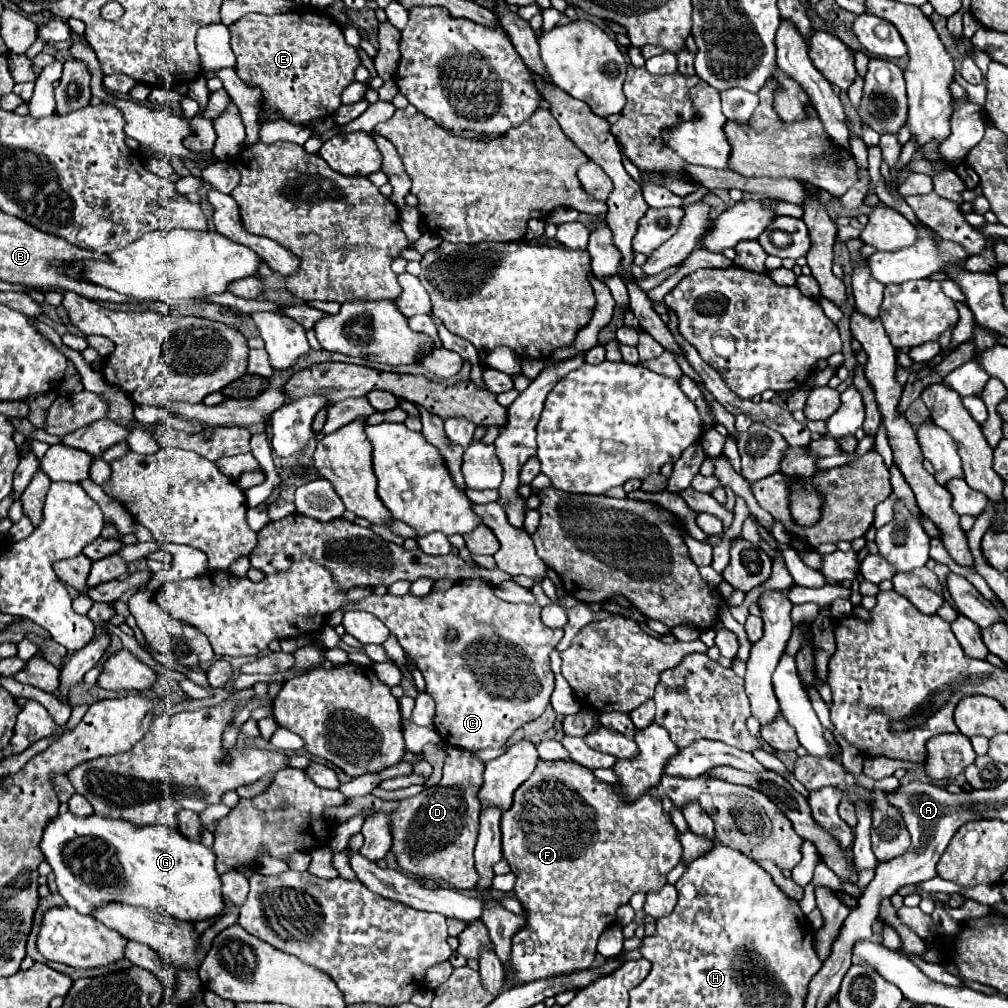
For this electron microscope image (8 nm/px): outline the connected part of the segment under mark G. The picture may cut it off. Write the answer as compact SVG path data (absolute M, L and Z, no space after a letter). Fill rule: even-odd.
M65 812L63 816L57 816L47 824L41 840L41 850L57 876L57 888L59 894L65 898L65 906L75 908L79 914L85 916L93 916L95 908L107 902L141 906L151 912L187 922L217 918L225 908L221 894L221 878L215 870L213 850L203 846L201 842L187 840L181 832L167 830L165 826L135 828L131 822L125 820L111 820L97 814L81 818Z

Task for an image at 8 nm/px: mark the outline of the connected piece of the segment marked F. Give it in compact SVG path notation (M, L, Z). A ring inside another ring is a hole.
M555 760L555 762L539 762L535 772L531 774L529 780L523 782L523 788L519 788L519 792L515 792L513 798L513 806L503 814L501 818L501 848L503 848L503 858L507 860L507 864L511 866L511 872L515 874L515 886L513 892L517 896L517 900L521 902L523 910L525 910L525 926L513 936L513 974L515 980L505 982L507 988L513 988L517 984L525 984L531 980L541 980L541 978L553 978L553 976L561 976L561 974L571 974L577 970L585 970L591 968L593 958L595 958L595 946L597 946L597 938L599 934L617 922L617 908L623 904L629 904L631 896L635 892L651 892L651 890L659 890L665 884L665 874L669 870L673 870L679 864L681 858L681 844L677 840L677 830L673 828L673 822L669 816L663 814L661 810L661 802L647 796L639 796L639 800L635 800L635 804L619 804L619 788L599 782L591 770L587 770L585 766L577 764L577 762L569 762L569 760Z

